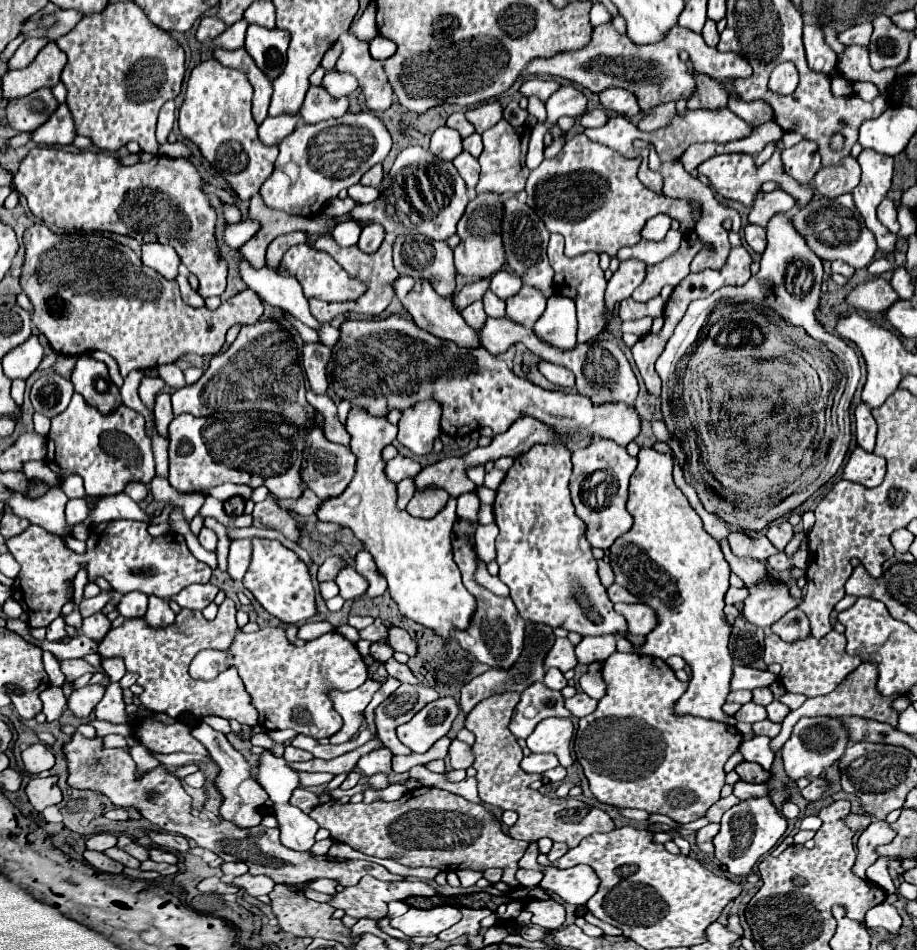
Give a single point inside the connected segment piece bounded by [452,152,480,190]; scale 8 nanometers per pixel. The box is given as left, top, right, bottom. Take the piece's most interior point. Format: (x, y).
(467, 165)

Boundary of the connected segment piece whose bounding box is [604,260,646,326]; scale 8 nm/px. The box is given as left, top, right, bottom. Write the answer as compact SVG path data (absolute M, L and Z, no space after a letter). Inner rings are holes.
M626 260L612 274L612 278L608 280L608 286L606 286L606 296L604 296L606 326L610 326L610 322L612 322L614 306L618 302L630 298L634 288L644 280L644 270L646 270L644 262L640 262L640 260Z

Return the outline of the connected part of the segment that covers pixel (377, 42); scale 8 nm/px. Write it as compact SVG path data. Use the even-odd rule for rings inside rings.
M376 36L372 42L370 42L370 54L378 60L386 60L388 56L392 56L396 50L396 44L382 38L382 36Z

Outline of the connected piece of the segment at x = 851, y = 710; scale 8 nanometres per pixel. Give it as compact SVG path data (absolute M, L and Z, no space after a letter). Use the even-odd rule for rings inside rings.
M860 664L854 672L850 672L844 680L842 680L842 684L836 688L836 690L832 690L830 694L824 694L824 696L818 696L818 698L808 698L798 710L792 710L786 718L784 718L784 722L782 722L782 730L780 730L780 734L772 740L772 748L774 748L774 752L778 752L780 748L782 748L782 744L790 738L790 734L792 734L792 728L794 728L794 724L802 718L802 716L862 716L862 718L870 718L870 720L878 720L878 722L888 722L888 724L892 724L892 726L896 726L896 720L898 720L898 714L890 708L890 704L892 704L892 700L896 698L896 696L892 696L892 698L884 698L884 696L878 696L878 692L874 690L874 684L876 684L876 678L878 678L878 672L876 672L876 668L874 668L874 664Z

